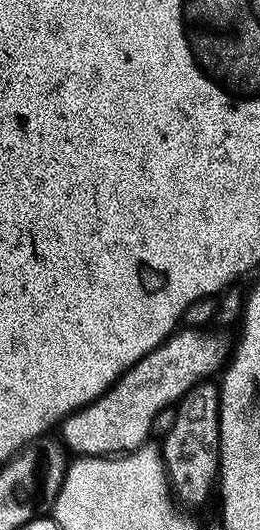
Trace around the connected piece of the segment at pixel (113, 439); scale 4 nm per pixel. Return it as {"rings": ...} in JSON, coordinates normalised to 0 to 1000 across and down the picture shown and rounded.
{"rings":[[[688,621],[650,632],[612,655],[585,658],[585,666],[523,681],[523,689],[481,700],[369,757],[242,791],[231,800],[235,834],[300,862],[450,862],[550,842],[573,830],[562,826],[581,826],[600,779],[681,762],[685,755],[708,749],[708,742],[723,742],[723,734],[835,709],[865,694],[892,668],[888,642],[877,643],[862,634],[808,623],[823,621]]]}

